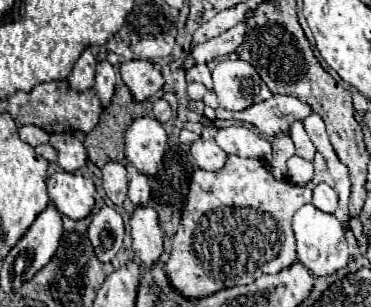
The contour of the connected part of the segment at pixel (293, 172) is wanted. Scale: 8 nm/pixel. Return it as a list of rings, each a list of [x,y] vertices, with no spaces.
[[[293,155],[287,159],[287,179],[291,179],[293,183],[301,185],[301,183],[309,183],[313,179],[313,163]]]

